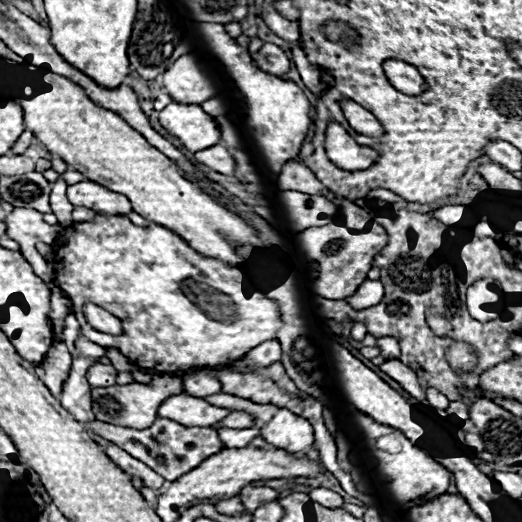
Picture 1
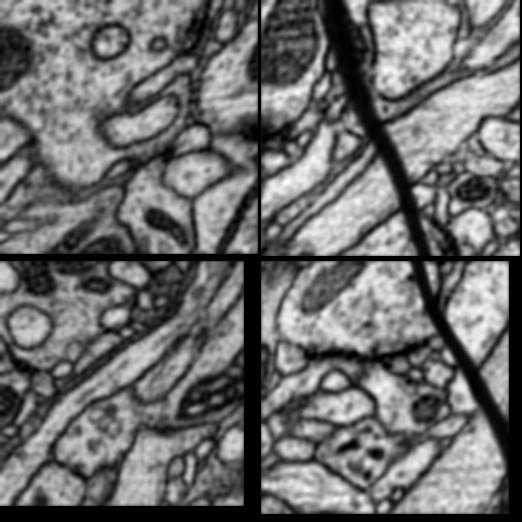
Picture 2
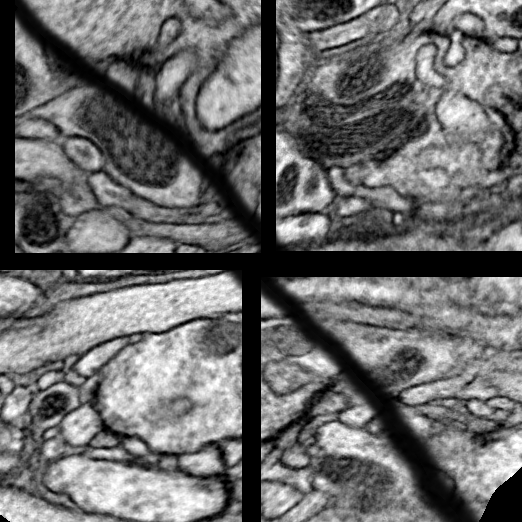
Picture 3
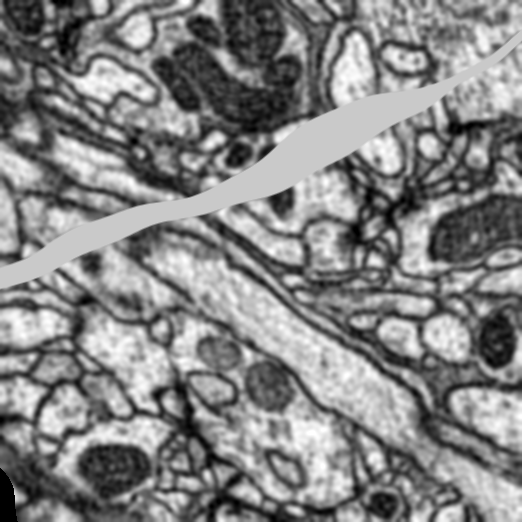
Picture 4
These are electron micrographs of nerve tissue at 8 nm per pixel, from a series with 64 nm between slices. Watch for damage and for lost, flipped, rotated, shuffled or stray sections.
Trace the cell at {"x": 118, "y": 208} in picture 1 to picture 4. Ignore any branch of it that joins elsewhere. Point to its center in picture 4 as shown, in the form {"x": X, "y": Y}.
{"x": 375, "y": 457}

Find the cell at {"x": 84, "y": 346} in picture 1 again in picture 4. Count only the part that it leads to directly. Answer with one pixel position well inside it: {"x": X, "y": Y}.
{"x": 190, "y": 482}

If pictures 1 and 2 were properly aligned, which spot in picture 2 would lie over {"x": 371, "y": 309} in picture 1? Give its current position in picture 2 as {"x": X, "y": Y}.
{"x": 125, "y": 283}

